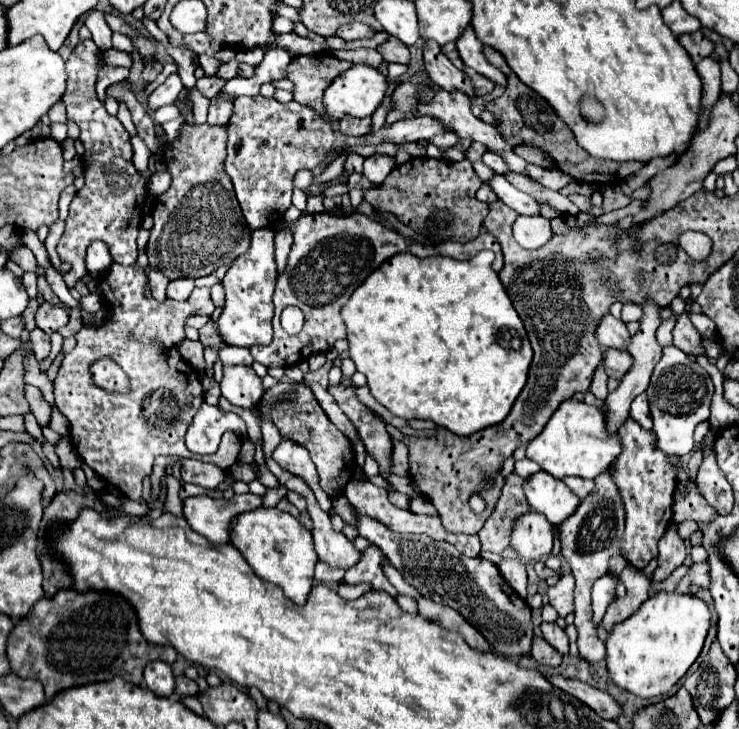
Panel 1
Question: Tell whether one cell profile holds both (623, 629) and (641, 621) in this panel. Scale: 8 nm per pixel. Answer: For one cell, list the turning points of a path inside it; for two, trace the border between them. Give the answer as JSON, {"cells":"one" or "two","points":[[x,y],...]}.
{"cells":"one","points":[[632,625]]}

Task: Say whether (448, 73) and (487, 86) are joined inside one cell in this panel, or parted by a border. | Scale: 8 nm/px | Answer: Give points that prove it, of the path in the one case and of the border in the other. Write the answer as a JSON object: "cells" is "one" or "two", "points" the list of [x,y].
{"cells":"two","points":[[462,70],[462,72],[465,74],[465,77],[467,77],[467,79],[471,81],[471,85],[474,87],[474,92],[476,93],[476,96]]}

